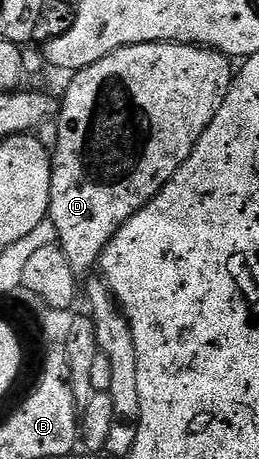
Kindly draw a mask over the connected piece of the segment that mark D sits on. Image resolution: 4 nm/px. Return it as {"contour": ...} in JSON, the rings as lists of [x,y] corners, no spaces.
{"contour":[[[149,42],[148,44],[136,44],[135,46],[125,46],[108,56],[104,60],[96,60],[88,68],[77,71],[74,78],[66,86],[66,95],[61,95],[60,109],[56,115],[56,125],[58,127],[58,139],[52,147],[52,161],[50,171],[52,172],[52,184],[50,185],[50,212],[48,220],[56,228],[58,233],[57,245],[62,247],[64,256],[68,256],[68,264],[72,264],[74,273],[82,276],[85,270],[90,270],[99,265],[102,253],[106,245],[116,236],[116,232],[136,212],[140,212],[146,207],[157,194],[176,176],[176,172],[192,156],[194,145],[204,136],[204,128],[212,124],[216,112],[220,112],[220,104],[230,91],[232,81],[231,59],[220,53],[218,50],[207,50],[205,46],[185,46],[179,42]]]}

